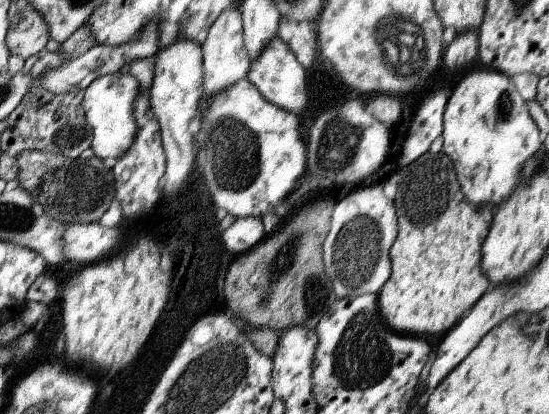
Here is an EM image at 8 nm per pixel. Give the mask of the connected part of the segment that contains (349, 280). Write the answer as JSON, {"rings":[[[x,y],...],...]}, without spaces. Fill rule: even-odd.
{"rings":[[[383,185],[360,186],[340,200],[333,210],[322,252],[327,276],[337,298],[377,293],[391,276],[390,248],[398,233],[394,201],[387,198]]]}

